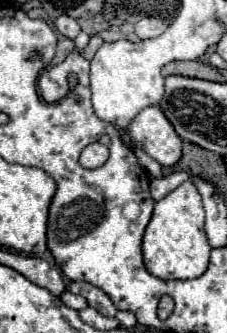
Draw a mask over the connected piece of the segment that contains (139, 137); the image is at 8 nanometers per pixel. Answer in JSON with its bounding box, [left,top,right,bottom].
[125,107,183,167]

